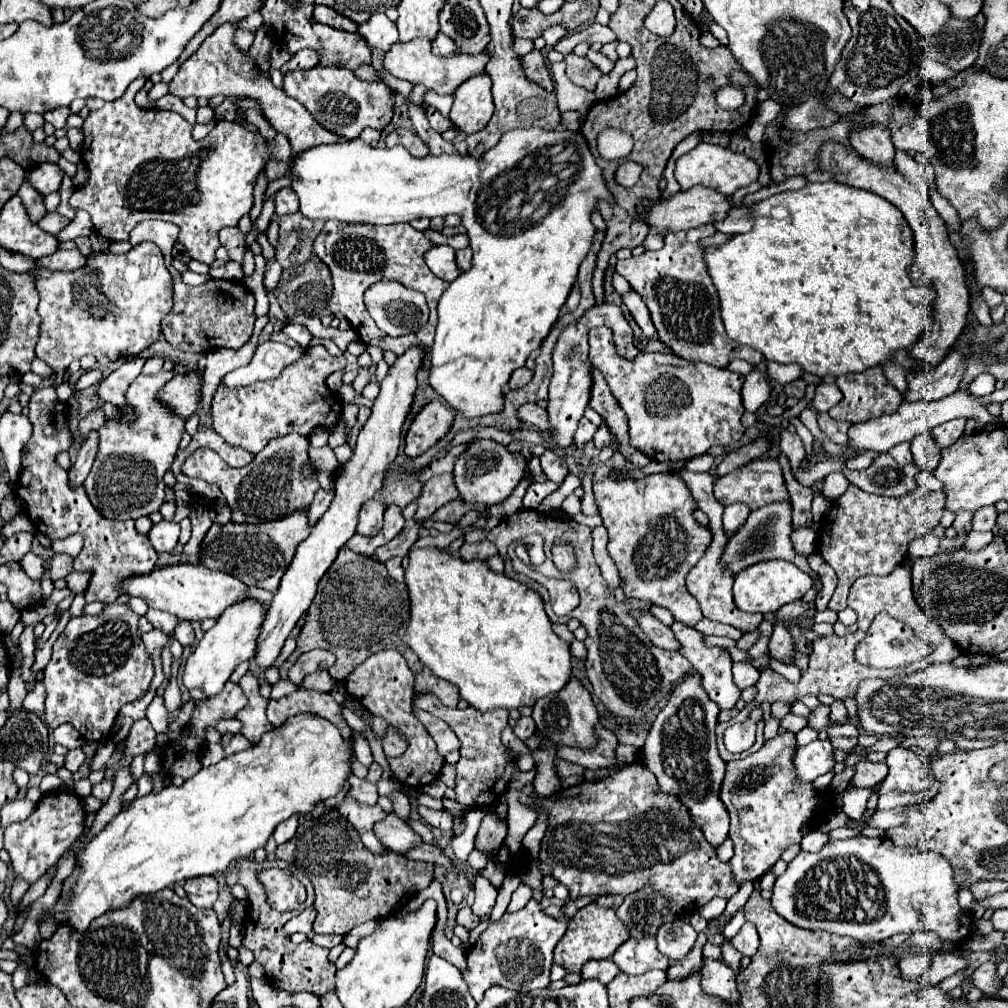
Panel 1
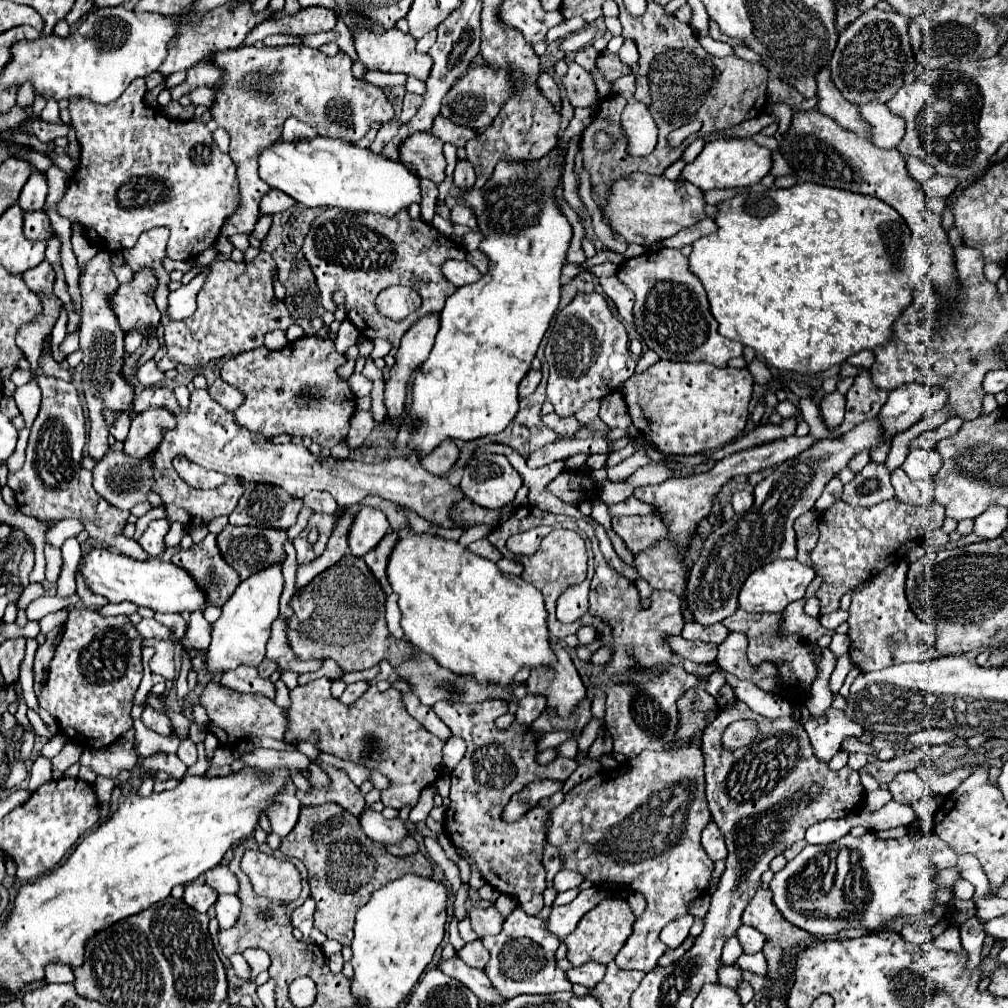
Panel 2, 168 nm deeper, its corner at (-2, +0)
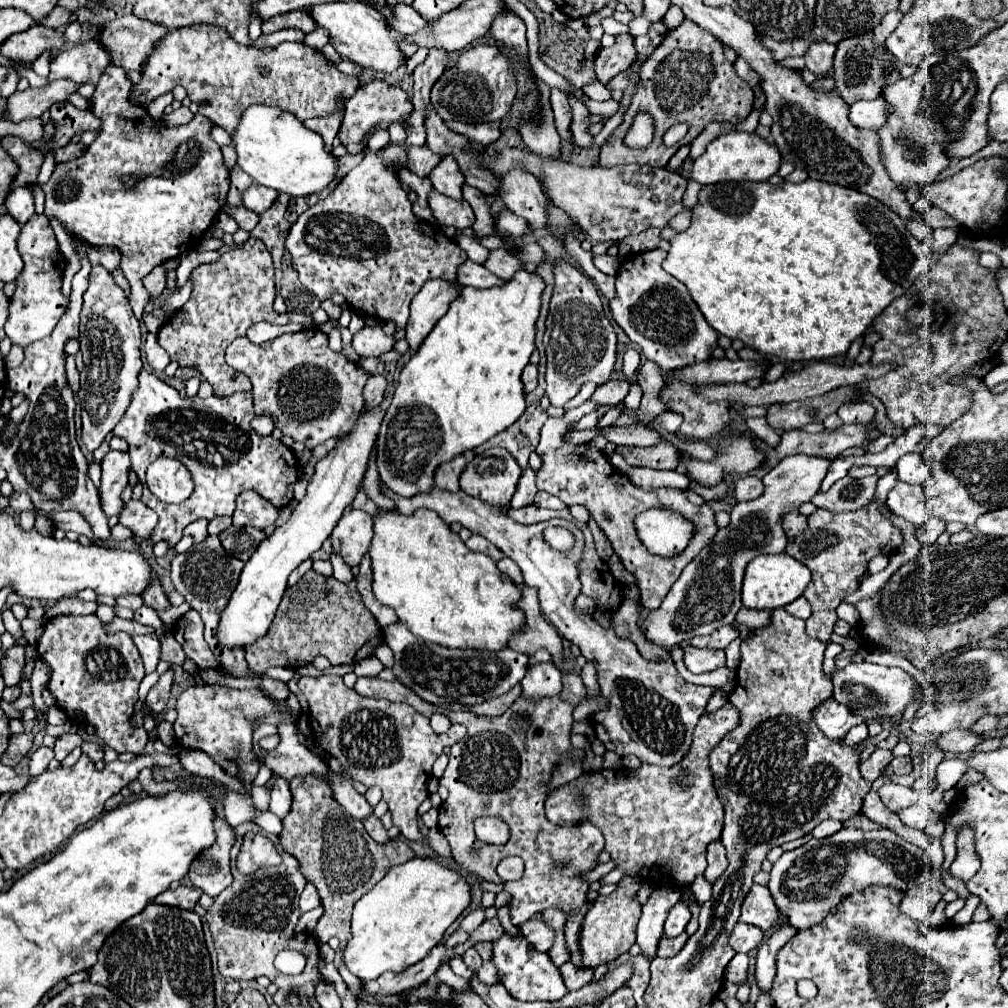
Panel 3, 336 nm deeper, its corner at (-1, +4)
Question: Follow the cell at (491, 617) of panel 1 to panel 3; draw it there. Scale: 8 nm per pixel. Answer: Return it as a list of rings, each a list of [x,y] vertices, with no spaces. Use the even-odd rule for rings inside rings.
[[[417,509],[413,517],[405,517],[397,511],[379,511],[375,517],[375,537],[369,555],[373,563],[373,593],[377,601],[393,607],[399,621],[407,623],[409,631],[425,641],[447,649],[501,651],[507,647],[509,637],[525,631],[525,611],[517,607],[521,601],[521,589],[497,569],[489,555],[467,549],[461,537],[429,509]]]

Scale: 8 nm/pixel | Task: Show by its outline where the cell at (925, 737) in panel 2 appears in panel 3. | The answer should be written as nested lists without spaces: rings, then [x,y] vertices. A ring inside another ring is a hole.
[[[985,715],[985,717],[981,717],[973,727],[969,727],[969,731],[973,731],[973,733],[983,733],[983,731],[991,731],[991,729],[995,729],[995,725],[997,725],[997,719],[999,717],[993,717],[993,715]]]

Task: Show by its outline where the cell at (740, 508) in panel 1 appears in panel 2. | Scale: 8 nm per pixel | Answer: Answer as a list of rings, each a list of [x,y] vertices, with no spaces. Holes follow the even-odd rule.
[[[736,491],[732,495],[732,507],[736,513],[744,513],[752,507],[752,501],[754,501],[754,495],[750,491]]]

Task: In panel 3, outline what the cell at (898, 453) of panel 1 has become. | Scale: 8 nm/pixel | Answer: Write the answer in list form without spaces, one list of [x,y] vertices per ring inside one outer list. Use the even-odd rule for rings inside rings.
[[[897,481],[887,495],[887,505],[895,515],[907,519],[915,527],[921,527],[931,515],[927,509],[925,493],[921,485],[909,485],[909,483]]]

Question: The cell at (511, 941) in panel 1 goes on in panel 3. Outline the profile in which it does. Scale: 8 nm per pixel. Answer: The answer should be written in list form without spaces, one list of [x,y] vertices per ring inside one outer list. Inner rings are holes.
[[[503,933],[497,941],[493,941],[491,963],[497,969],[499,981],[519,1001],[557,1001],[569,993],[559,973],[559,967],[549,959],[547,953],[533,949],[521,933],[515,937],[509,933]]]

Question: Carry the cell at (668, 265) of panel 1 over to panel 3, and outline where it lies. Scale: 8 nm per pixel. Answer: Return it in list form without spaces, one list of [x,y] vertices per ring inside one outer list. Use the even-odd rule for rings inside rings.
[[[661,249],[635,253],[625,259],[615,281],[617,297],[609,303],[609,307],[615,323],[627,333],[627,337],[639,345],[647,359],[655,361],[667,373],[711,359],[713,349],[717,349],[719,333],[707,323],[689,289],[661,267],[665,259],[667,251]]]

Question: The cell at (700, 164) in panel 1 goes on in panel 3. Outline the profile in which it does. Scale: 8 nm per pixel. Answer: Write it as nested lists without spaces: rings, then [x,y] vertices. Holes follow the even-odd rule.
[[[727,133],[717,137],[707,145],[707,151],[695,159],[693,163],[693,179],[699,181],[701,185],[713,185],[721,181],[767,181],[771,175],[777,173],[781,165],[781,155],[779,149],[761,139],[755,133]]]

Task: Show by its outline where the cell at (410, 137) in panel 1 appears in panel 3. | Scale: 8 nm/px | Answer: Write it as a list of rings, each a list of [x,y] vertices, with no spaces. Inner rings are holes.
[[[443,155],[439,165],[429,173],[429,179],[439,193],[453,199],[461,199],[461,185],[465,183],[465,179],[463,173],[459,171],[457,161],[453,161],[453,157]]]

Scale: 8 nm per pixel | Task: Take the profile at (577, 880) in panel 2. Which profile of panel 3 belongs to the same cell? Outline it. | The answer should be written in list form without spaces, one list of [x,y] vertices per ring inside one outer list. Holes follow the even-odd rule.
[[[609,861],[609,863],[603,863],[603,865],[597,865],[595,869],[591,869],[591,871],[587,871],[587,873],[581,873],[579,877],[583,879],[583,881],[599,881],[605,873],[609,873],[613,869],[613,861]]]

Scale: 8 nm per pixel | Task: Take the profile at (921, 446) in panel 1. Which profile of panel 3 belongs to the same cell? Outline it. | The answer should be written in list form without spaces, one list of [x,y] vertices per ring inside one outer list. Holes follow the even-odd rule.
[[[907,453],[905,457],[901,457],[897,461],[897,473],[901,481],[907,483],[923,483],[929,477],[929,467],[923,459],[923,455],[919,453]]]

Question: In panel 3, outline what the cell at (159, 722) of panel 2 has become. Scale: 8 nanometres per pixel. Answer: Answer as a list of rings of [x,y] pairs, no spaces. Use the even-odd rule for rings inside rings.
[[[167,671],[165,675],[161,675],[161,679],[157,681],[157,685],[149,691],[149,695],[147,695],[147,707],[149,707],[155,715],[163,713],[163,709],[167,707],[171,683],[173,683],[173,671]]]

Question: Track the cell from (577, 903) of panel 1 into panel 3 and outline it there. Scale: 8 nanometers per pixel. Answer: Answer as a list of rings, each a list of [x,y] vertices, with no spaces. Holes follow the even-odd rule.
[[[535,917],[535,919],[527,921],[525,925],[521,925],[521,933],[539,951],[549,951],[555,943],[555,929],[549,927],[543,921],[543,917]]]

